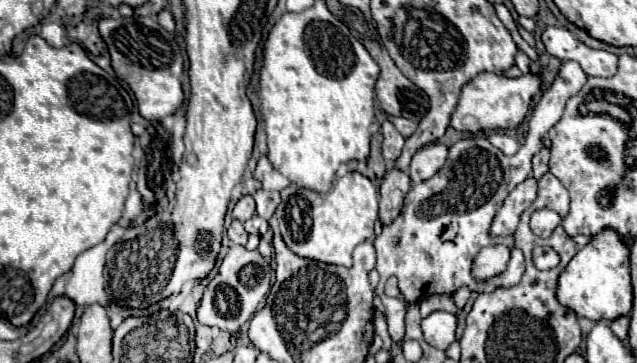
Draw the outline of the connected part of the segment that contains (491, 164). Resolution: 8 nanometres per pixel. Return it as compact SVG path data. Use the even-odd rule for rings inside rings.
M563 62L555 82L535 106L529 120L527 140L515 156L505 156L483 136L465 138L449 146L449 156L443 164L443 170L439 170L433 178L415 184L409 190L399 218L391 226L383 226L381 236L375 238L375 268L379 272L379 284L375 288L375 294L383 300L387 308L387 324L393 342L403 340L407 300L423 300L431 294L453 294L459 286L469 286L473 292L491 292L501 286L513 286L521 280L525 260L523 252L515 248L513 236L489 236L487 230L495 212L507 198L509 186L513 190L517 184L531 176L531 158L543 146L543 136L551 130L553 124L559 122L565 102L575 96L585 86L585 82L587 74L583 74L583 68L577 62ZM495 244L503 244L511 250L505 272L487 280L473 278L471 268L475 256L481 248ZM389 276L397 276L399 290L403 292L405 300L389 298L383 292Z

